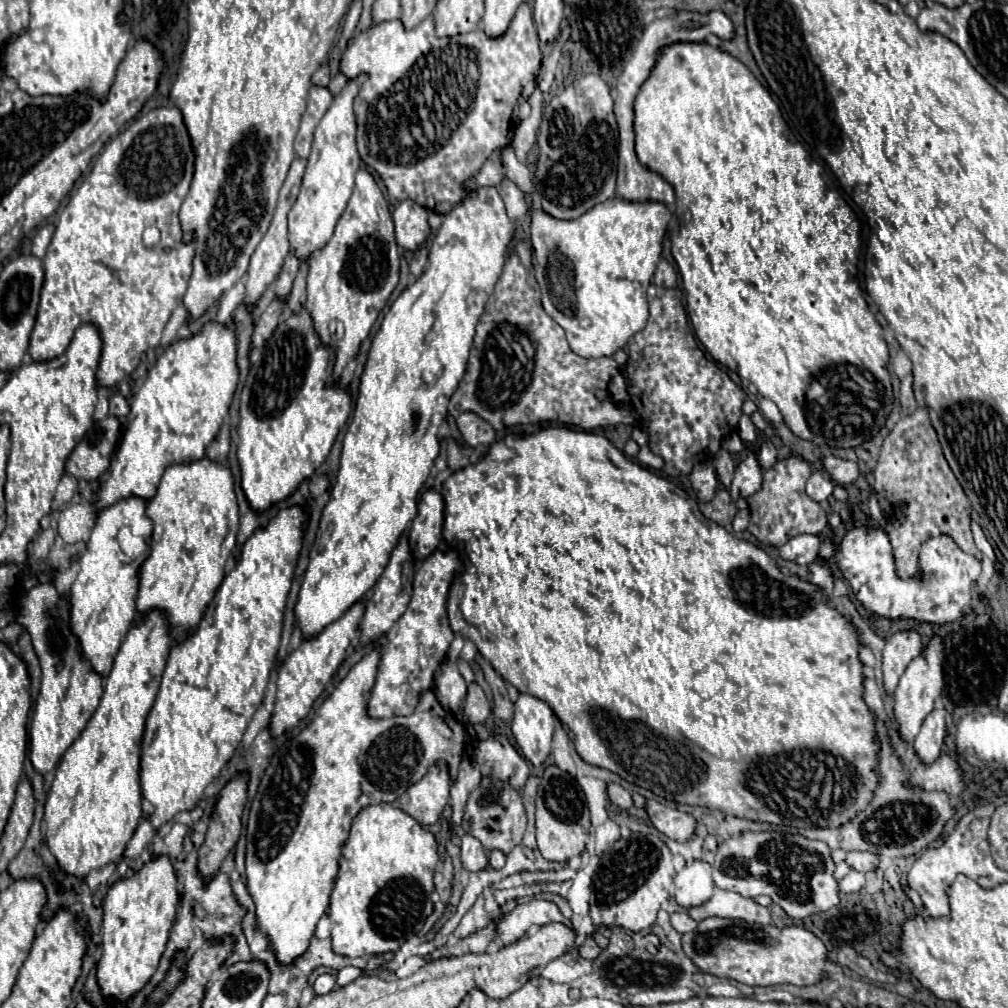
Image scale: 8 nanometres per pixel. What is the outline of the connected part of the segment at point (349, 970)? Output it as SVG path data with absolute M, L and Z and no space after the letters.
M346 966L346 968L342 968L342 970L338 972L336 982L338 982L338 986L348 986L348 984L354 982L360 974L362 974L362 970L358 970L358 968L354 968L354 966Z

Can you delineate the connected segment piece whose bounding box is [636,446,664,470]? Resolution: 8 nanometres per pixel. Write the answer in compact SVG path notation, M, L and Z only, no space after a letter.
M642 446L636 458L638 458L638 462L642 462L644 466L650 466L650 468L654 468L654 470L662 470L662 468L664 468L662 458L658 458L656 454L652 454L652 450L650 450L648 446Z

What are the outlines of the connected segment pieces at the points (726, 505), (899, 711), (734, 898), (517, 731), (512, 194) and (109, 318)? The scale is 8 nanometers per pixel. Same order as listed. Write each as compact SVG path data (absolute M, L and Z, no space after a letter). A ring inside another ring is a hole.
M718 490L714 500L712 500L712 506L714 506L714 512L712 512L712 520L718 524L718 526L724 526L728 528L736 516L736 504L732 502L728 490Z
M934 636L930 640L926 652L922 652L918 658L914 658L900 678L900 684L894 692L894 718L898 722L898 734L904 742L914 742L924 718L934 710L934 702L942 692L942 686L944 686L942 656L944 656L942 654L942 640L938 636Z
M714 888L714 896L696 908L690 908L688 914L694 920L706 920L710 916L718 916L718 918L740 918L746 922L756 922L756 924L770 924L770 912L768 908L756 904L750 898L744 898L736 892L728 892L728 890L720 890Z
M520 694L514 704L512 732L524 758L534 768L544 766L552 750L552 734L556 728L556 716L546 702L530 694Z
M502 178L502 182L496 186L498 194L502 196L508 216L516 222L518 218L528 214L528 202L526 202L526 194L522 194L522 190L518 190L518 186L514 186L514 182L510 182L508 178ZM510 188L510 192L508 192Z
M174 106L156 108L138 116L104 148L82 186L72 194L70 202L60 212L54 236L42 260L44 286L28 348L34 362L46 362L62 356L74 338L74 330L82 324L94 324L102 338L96 384L100 388L110 388L136 370L146 350L160 344L162 330L170 320L172 310L180 306L192 274L194 244L182 244L182 230L178 222L178 210L188 194L192 172L194 152L182 122L182 114ZM148 226L156 226L162 234L158 246L154 248L148 248L142 242L142 232Z

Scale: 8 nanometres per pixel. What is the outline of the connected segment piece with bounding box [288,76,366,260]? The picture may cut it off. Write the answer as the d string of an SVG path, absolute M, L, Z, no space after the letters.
M358 76L356 80L350 80L344 86L344 90L340 92L340 96L334 98L332 106L328 108L328 112L324 114L324 118L320 120L314 132L314 144L304 172L302 188L296 204L288 214L290 248L294 250L298 260L308 260L310 254L318 250L318 246L326 246L330 234L334 234L334 226L338 224L342 210L346 210L346 202L350 200L354 188L354 174L358 172L362 162L356 152L356 140L354 140L356 118L354 118L352 102L364 80L366 76Z

